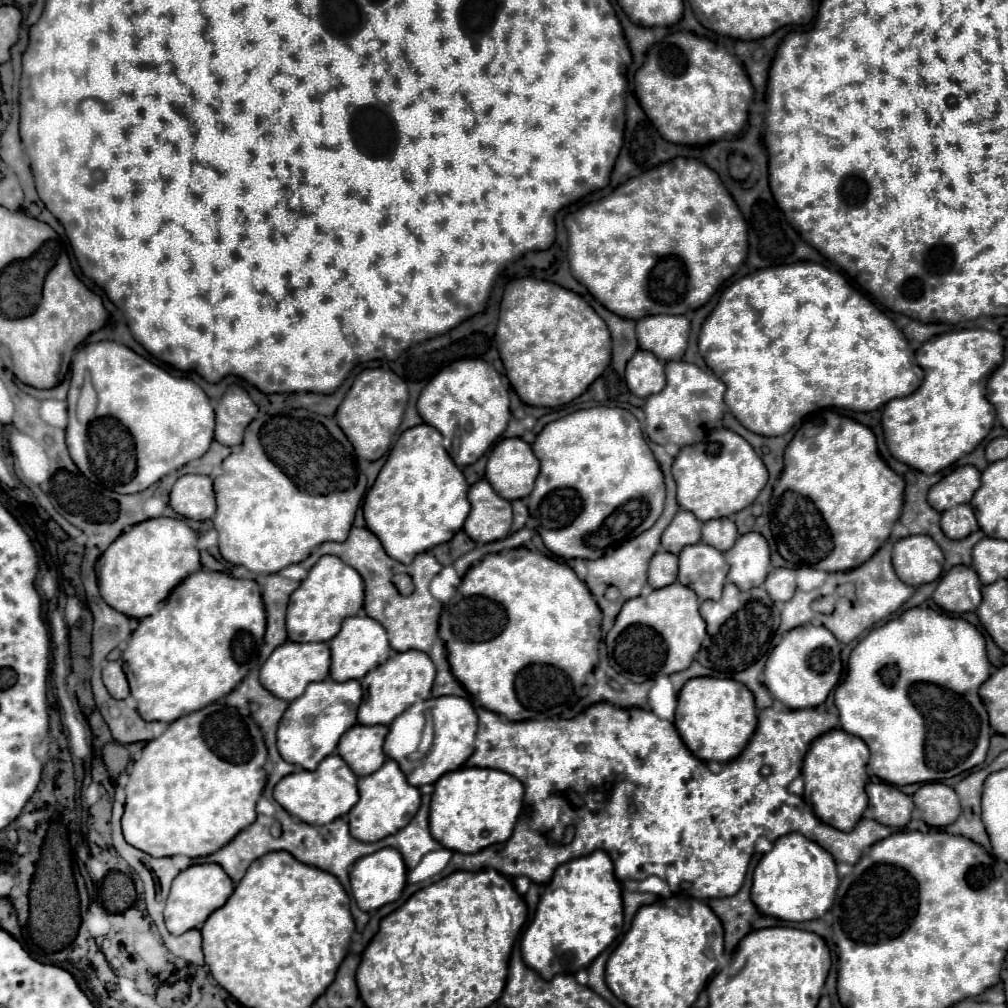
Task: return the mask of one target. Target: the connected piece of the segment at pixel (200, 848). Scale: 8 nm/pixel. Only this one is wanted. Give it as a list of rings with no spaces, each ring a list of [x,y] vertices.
[[[227,695],[215,705],[193,711],[169,723],[167,731],[149,741],[141,759],[135,761],[125,787],[127,803],[123,813],[123,835],[129,845],[149,853],[151,857],[187,855],[191,859],[215,853],[227,845],[241,829],[255,821],[255,805],[265,787],[267,747],[261,729],[251,717],[243,717],[235,707],[225,704]]]

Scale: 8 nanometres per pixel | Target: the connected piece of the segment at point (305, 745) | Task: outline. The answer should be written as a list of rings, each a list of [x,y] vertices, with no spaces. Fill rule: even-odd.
[[[333,679],[311,683],[299,699],[289,703],[285,715],[279,721],[277,749],[281,757],[287,763],[295,763],[307,771],[313,771],[321,759],[335,751],[341,735],[357,723],[357,709],[361,705],[361,699],[363,691],[355,679],[345,683],[337,683]]]

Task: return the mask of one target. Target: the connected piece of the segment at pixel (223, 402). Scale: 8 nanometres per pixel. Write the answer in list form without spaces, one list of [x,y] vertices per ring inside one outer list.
[[[231,385],[215,407],[215,441],[221,445],[241,445],[245,427],[257,417],[257,405],[241,385]]]

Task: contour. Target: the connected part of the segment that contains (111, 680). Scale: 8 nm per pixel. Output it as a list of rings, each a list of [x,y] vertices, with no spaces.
[[[107,661],[107,665],[103,667],[103,683],[115,699],[127,699],[131,693],[121,661]]]

